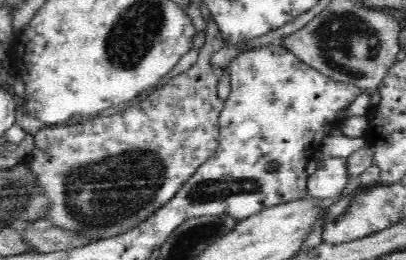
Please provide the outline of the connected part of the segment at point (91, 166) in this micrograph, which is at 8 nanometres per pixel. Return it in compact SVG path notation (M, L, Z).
M212 16L205 22L206 42L200 49L197 63L145 100L113 116L99 116L67 126L45 126L34 133L35 146L30 153L34 159L29 165L32 166L31 174L35 174L37 184L43 187L49 201L43 219L51 220L57 227L75 231L87 237L89 242L123 234L168 203L195 175L197 168L214 155L219 144L219 118L225 102L217 96L220 74L211 67L210 60L213 54L224 48L224 39Z

